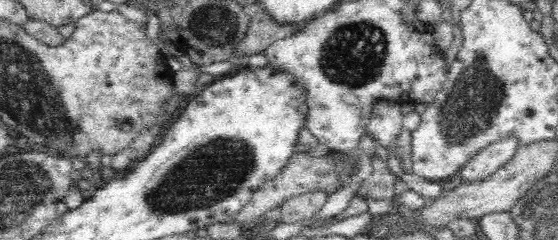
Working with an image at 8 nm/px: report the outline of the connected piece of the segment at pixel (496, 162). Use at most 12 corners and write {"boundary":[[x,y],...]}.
{"boundary":[[514,138],[490,144],[460,168],[460,181],[483,180],[512,160]]}

